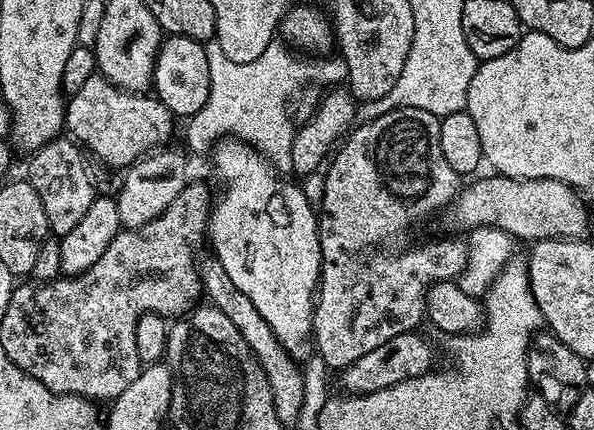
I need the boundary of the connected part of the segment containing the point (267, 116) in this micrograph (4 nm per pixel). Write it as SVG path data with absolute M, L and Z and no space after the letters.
M216 41L206 43L206 52L210 82L208 97L204 101L204 109L185 120L186 143L191 151L189 154L209 156L218 140L229 137L254 148L279 172L289 172L292 161L292 137L296 130L295 124L290 124L290 111L286 108L290 98L305 83L310 83L321 75L326 79L338 79L334 81L345 80L346 64L341 58L333 57L334 59L323 65L321 71L306 60L309 58L305 54L291 49L282 41L269 43L267 47L262 48L256 61L247 63L228 61L228 57L224 57L224 49L220 49Z

